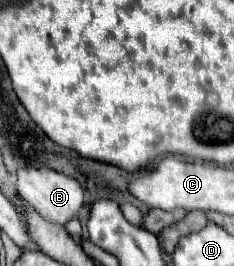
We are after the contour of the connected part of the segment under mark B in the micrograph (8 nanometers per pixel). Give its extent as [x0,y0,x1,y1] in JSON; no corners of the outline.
[16,168,84,224]

